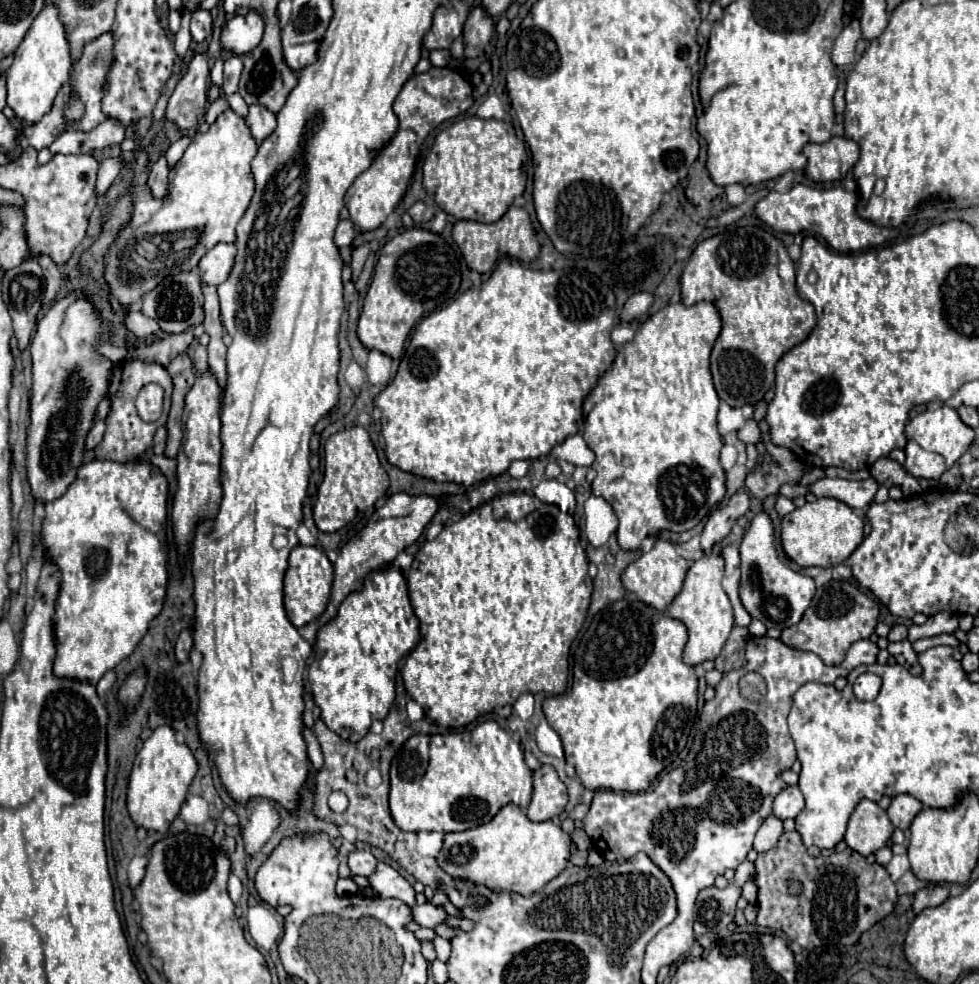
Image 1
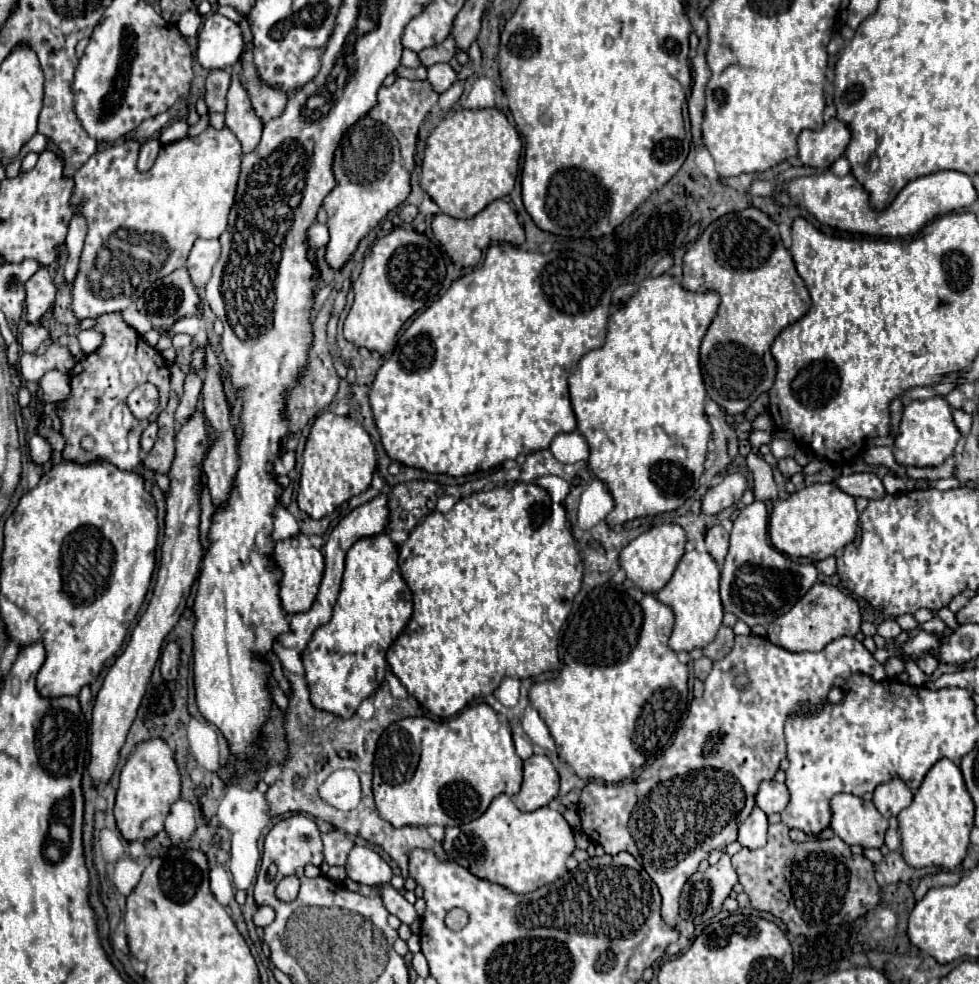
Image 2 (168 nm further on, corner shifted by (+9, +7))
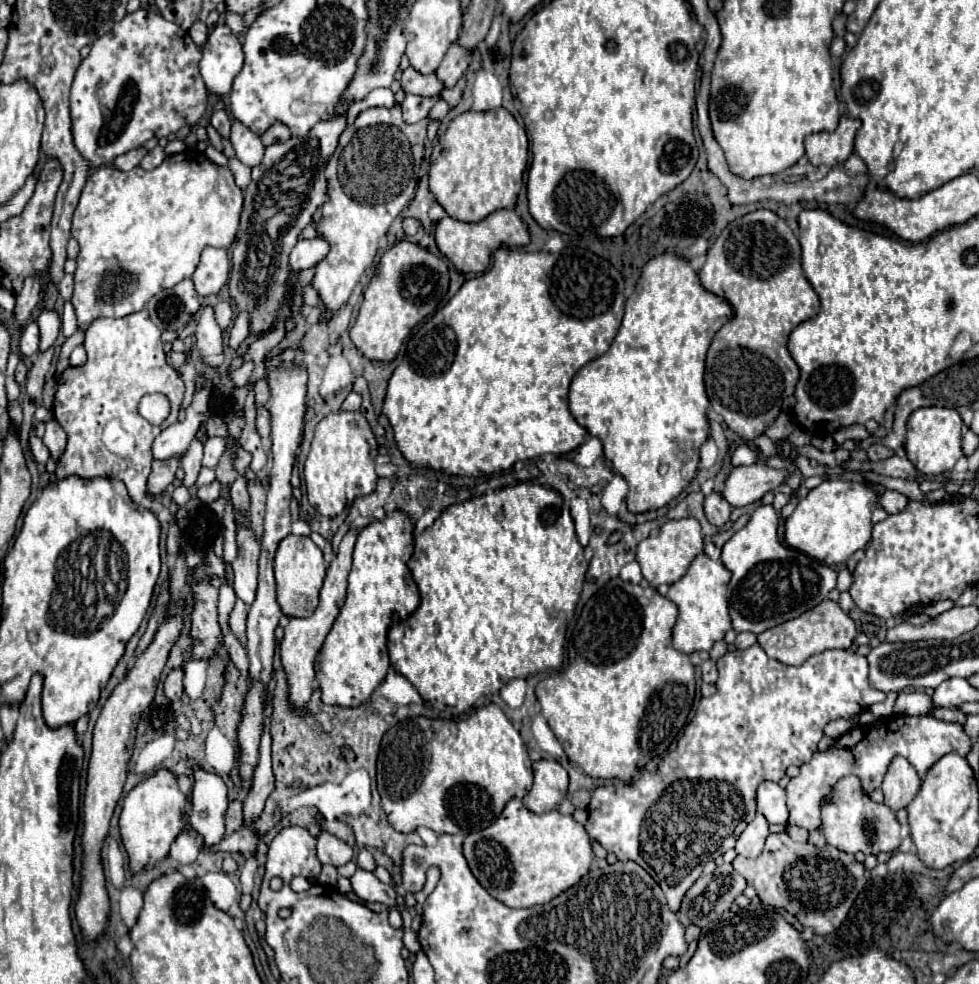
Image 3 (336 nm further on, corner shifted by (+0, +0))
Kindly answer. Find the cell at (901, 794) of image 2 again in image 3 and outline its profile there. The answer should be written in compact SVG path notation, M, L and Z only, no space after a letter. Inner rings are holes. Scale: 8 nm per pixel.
M895 755L883 779L883 793L887 807L891 807L893 811L907 807L911 799L917 795L919 787L921 787L921 777L913 769L913 765L901 755Z

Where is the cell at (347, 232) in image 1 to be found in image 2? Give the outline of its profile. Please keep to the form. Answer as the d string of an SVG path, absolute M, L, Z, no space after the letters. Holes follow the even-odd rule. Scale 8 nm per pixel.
M316 222L308 230L308 244L310 244L310 248L322 248L322 246L328 244L328 240L330 240L330 234L328 234L328 226L326 224Z

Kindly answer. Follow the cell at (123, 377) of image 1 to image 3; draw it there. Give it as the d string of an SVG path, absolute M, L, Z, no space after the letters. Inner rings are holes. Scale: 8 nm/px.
M141 309L121 319L115 319L115 317L95 319L91 327L85 331L83 347L87 349L87 363L81 367L67 367L61 379L57 381L53 417L67 433L67 447L57 461L55 477L65 479L65 477L77 475L83 479L89 479L89 477L119 479L125 483L129 497L135 503L141 503L141 499L147 495L145 485L147 485L147 475L151 471L151 461L153 461L151 443L161 433L161 427L151 425L139 415L137 411L139 399L147 393L165 393L171 401L171 415L165 419L163 427L169 427L177 423L177 413L183 401L185 383L181 375L167 363L163 341L161 341L161 329L151 321L147 309Z

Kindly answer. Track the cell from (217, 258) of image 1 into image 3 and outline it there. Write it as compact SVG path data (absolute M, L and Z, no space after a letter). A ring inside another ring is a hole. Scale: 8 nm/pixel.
M205 247L201 253L201 263L197 265L193 273L193 283L195 291L205 297L205 295L215 295L219 289L227 283L231 271L229 255L225 249L215 249L215 247Z

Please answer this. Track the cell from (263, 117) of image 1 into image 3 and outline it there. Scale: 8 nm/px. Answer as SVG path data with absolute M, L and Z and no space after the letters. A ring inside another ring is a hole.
M233 121L231 125L231 143L241 163L245 163L247 167L255 167L261 163L265 153L261 139L257 135L251 135L251 131L247 131L247 127L243 127L243 123L239 121Z

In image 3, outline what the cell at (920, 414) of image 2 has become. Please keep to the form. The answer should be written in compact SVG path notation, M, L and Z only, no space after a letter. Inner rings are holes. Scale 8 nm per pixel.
M923 407L913 411L907 421L907 441L905 441L905 451L909 461L923 475L939 475L943 471L951 471L957 459L963 457L961 429L963 421L955 409Z

